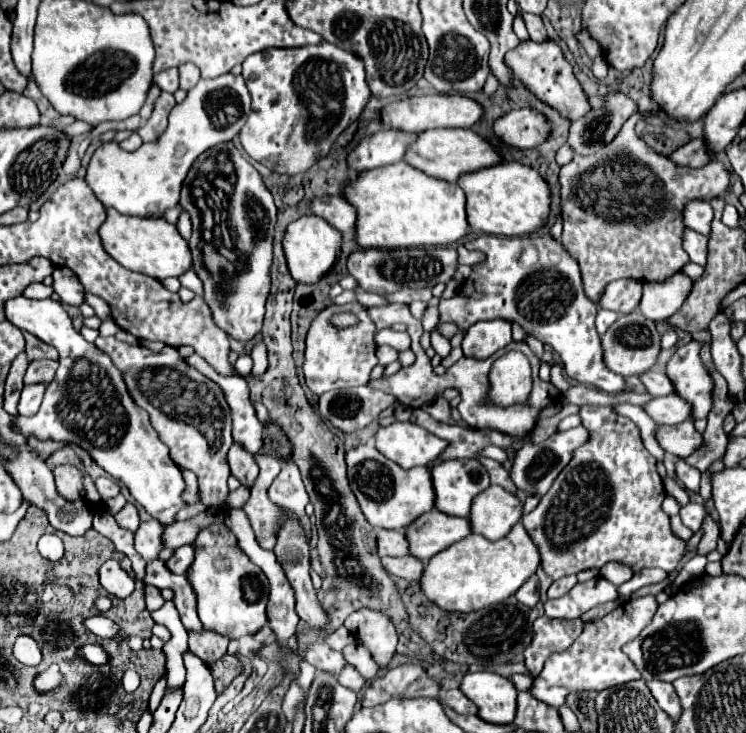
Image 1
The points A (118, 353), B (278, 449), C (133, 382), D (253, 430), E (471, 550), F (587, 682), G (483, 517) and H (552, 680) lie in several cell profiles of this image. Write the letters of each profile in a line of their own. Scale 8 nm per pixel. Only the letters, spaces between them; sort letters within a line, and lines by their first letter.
A C
B
D
E
F H
G

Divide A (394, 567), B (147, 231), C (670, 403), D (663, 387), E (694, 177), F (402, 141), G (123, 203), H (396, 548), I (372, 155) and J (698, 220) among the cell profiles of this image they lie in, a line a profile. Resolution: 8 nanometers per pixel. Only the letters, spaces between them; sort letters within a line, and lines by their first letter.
A
B
C
D
E
F I
G
H
J

